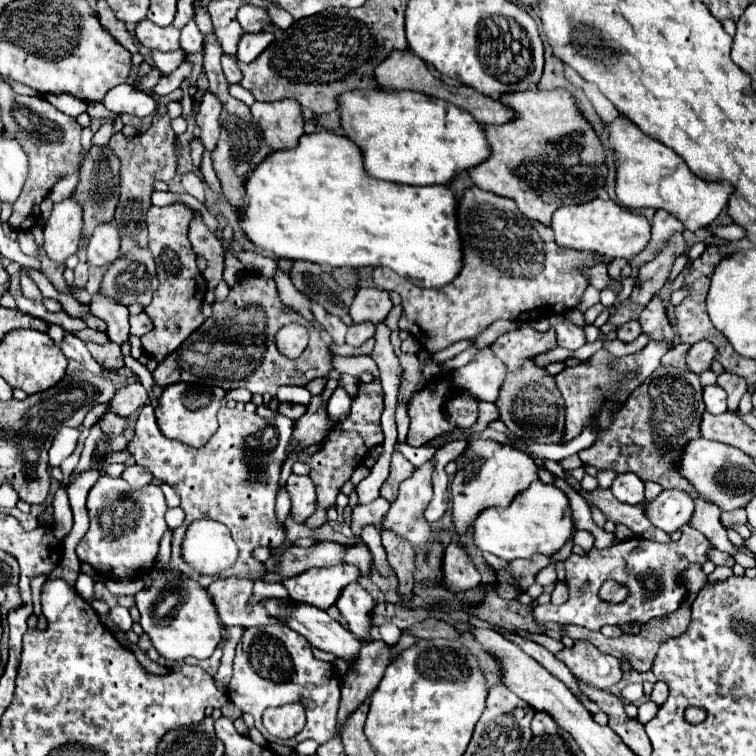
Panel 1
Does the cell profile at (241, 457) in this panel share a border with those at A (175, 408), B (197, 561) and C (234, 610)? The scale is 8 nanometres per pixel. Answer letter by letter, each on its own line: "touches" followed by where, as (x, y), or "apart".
A: touches (181, 440)
B: touches (228, 530)
C: touches (235, 575)

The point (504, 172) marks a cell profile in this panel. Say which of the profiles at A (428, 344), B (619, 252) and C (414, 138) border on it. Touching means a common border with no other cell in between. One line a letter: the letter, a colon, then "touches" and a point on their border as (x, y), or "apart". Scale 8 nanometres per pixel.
A: touches (514, 202)
B: touches (570, 204)
C: touches (490, 148)

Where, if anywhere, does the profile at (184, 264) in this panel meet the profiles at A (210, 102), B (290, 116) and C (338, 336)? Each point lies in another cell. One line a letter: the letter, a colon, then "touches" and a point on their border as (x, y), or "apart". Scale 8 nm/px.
A: apart
B: apart
C: apart

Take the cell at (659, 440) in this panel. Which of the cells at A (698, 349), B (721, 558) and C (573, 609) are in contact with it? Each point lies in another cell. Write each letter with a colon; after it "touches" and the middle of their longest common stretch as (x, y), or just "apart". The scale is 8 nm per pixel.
A: touches (692, 371)
B: touches (723, 551)
C: touches (702, 534)

